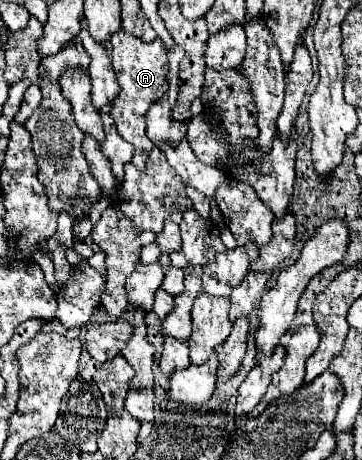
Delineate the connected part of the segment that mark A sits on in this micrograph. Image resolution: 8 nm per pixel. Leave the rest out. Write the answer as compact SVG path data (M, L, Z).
M124 30L114 32L114 36L110 38L110 46L112 46L112 66L114 72L118 76L120 82L120 92L114 98L112 104L112 118L116 122L118 134L134 144L134 158L132 164L142 170L144 162L152 150L154 144L150 144L150 138L146 136L146 112L150 108L150 104L154 104L154 100L160 98L160 94L166 90L166 48L162 44L162 40L154 40L154 42L142 42L130 34L126 34Z

